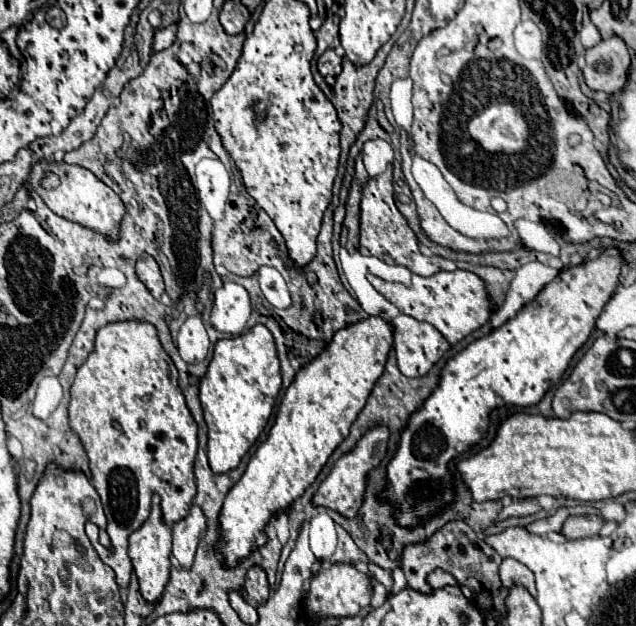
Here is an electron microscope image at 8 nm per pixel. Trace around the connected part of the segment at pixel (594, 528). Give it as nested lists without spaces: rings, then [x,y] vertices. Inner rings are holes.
[[[569,516],[563,522],[561,534],[567,540],[575,540],[575,538],[589,538],[595,536],[599,532],[599,528],[603,526],[603,518],[601,516]]]

